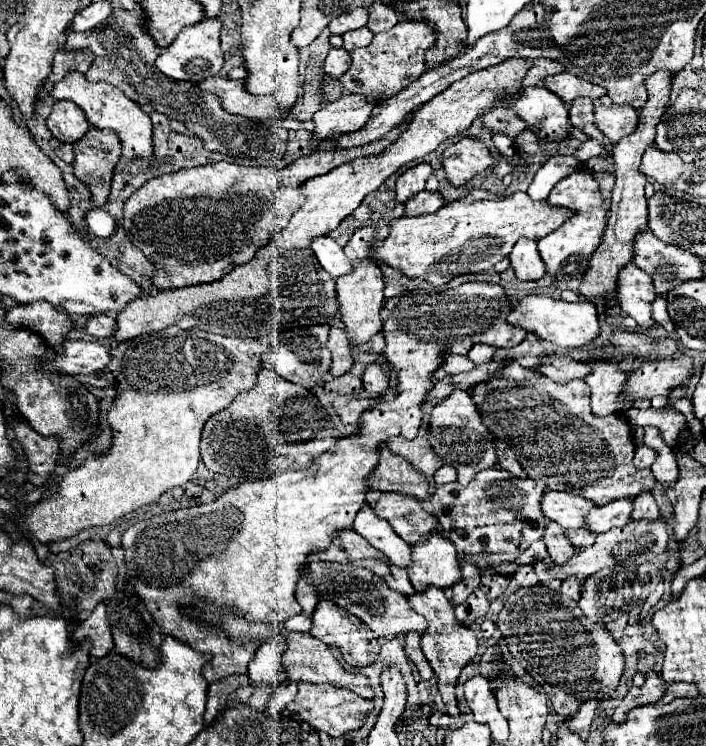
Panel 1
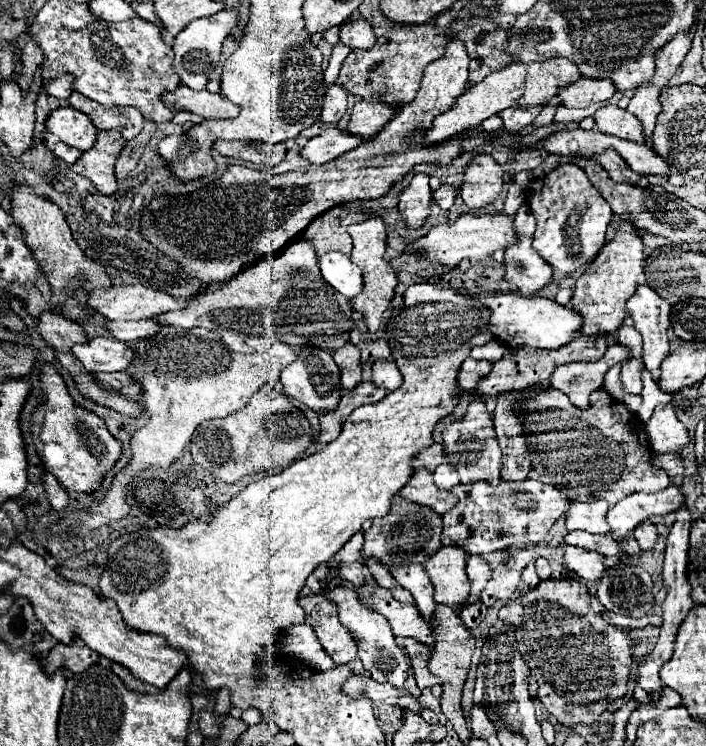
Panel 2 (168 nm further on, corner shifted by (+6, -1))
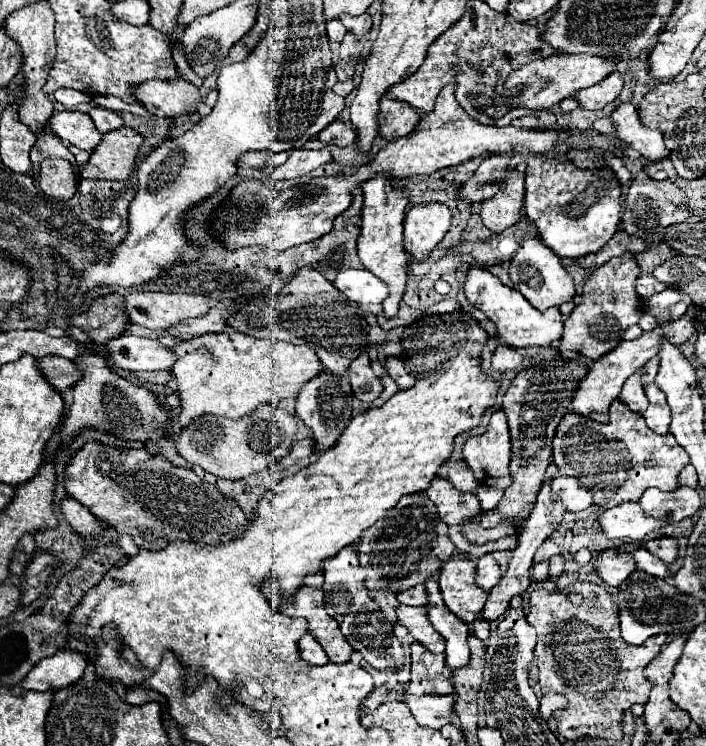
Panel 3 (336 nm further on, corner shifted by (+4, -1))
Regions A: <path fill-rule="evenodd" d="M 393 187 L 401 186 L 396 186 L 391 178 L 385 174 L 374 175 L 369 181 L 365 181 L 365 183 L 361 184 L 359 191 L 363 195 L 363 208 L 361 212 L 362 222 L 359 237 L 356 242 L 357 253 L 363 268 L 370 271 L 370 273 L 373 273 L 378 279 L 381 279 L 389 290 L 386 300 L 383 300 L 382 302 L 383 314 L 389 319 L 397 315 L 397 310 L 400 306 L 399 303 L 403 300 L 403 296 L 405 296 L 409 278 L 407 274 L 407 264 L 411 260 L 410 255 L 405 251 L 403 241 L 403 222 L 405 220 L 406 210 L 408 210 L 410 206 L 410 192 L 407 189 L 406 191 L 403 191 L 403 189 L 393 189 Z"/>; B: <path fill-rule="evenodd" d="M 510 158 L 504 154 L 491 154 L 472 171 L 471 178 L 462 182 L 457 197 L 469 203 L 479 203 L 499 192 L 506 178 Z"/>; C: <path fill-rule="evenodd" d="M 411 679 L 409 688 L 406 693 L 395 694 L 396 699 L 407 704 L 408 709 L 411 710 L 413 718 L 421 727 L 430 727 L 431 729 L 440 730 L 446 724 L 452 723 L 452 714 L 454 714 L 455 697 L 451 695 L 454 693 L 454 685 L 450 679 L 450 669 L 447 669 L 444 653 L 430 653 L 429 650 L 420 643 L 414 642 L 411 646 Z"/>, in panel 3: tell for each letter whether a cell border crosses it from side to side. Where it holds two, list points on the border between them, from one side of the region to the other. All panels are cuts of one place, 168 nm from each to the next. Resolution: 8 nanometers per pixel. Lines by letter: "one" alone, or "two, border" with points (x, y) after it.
A: one
B: one
C: two, border (405, 693), (420, 695), (450, 694)

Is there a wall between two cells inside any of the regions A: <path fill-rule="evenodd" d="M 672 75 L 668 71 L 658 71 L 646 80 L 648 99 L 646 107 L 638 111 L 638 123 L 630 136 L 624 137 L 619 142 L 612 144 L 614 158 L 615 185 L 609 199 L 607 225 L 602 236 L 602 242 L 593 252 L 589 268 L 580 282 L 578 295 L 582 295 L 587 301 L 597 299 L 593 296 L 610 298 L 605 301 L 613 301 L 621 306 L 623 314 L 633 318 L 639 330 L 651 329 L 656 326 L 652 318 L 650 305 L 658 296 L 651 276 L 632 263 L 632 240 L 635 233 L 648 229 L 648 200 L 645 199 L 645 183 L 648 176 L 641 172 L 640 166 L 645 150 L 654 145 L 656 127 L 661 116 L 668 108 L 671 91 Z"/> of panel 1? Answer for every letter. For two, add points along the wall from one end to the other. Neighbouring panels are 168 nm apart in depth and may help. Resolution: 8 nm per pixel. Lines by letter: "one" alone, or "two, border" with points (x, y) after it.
A: two, border (631, 263), (627, 263), (618, 271), (613, 292), (614, 299)

